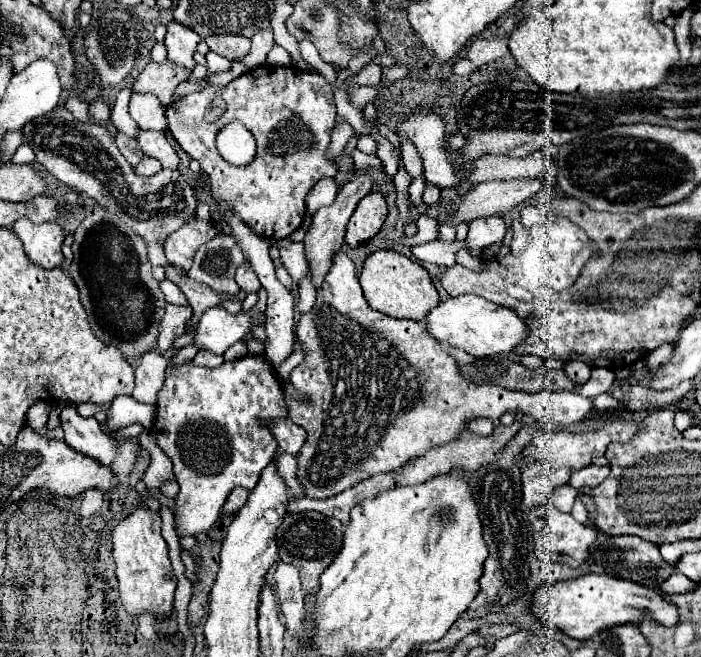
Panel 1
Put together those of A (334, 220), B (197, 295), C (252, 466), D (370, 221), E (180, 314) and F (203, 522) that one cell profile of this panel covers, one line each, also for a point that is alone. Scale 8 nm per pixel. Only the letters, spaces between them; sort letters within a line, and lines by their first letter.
A
B
C F
D
E

